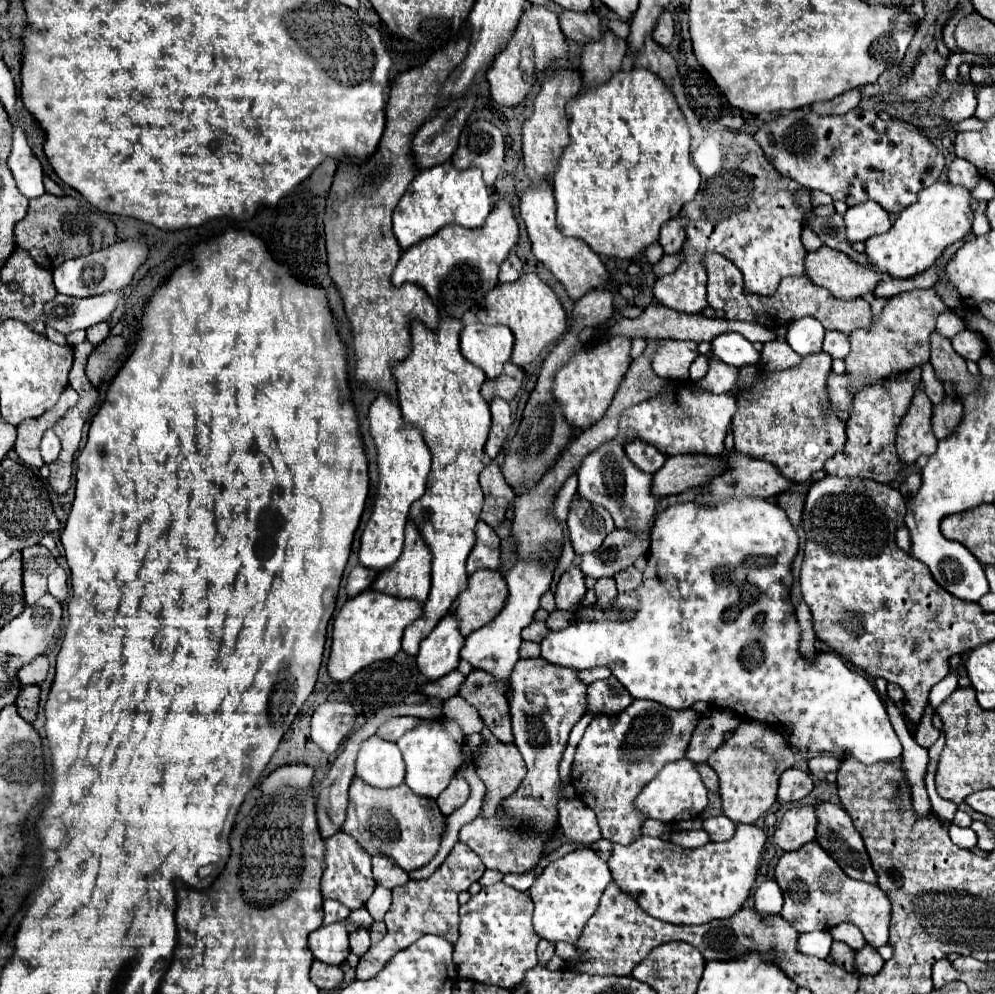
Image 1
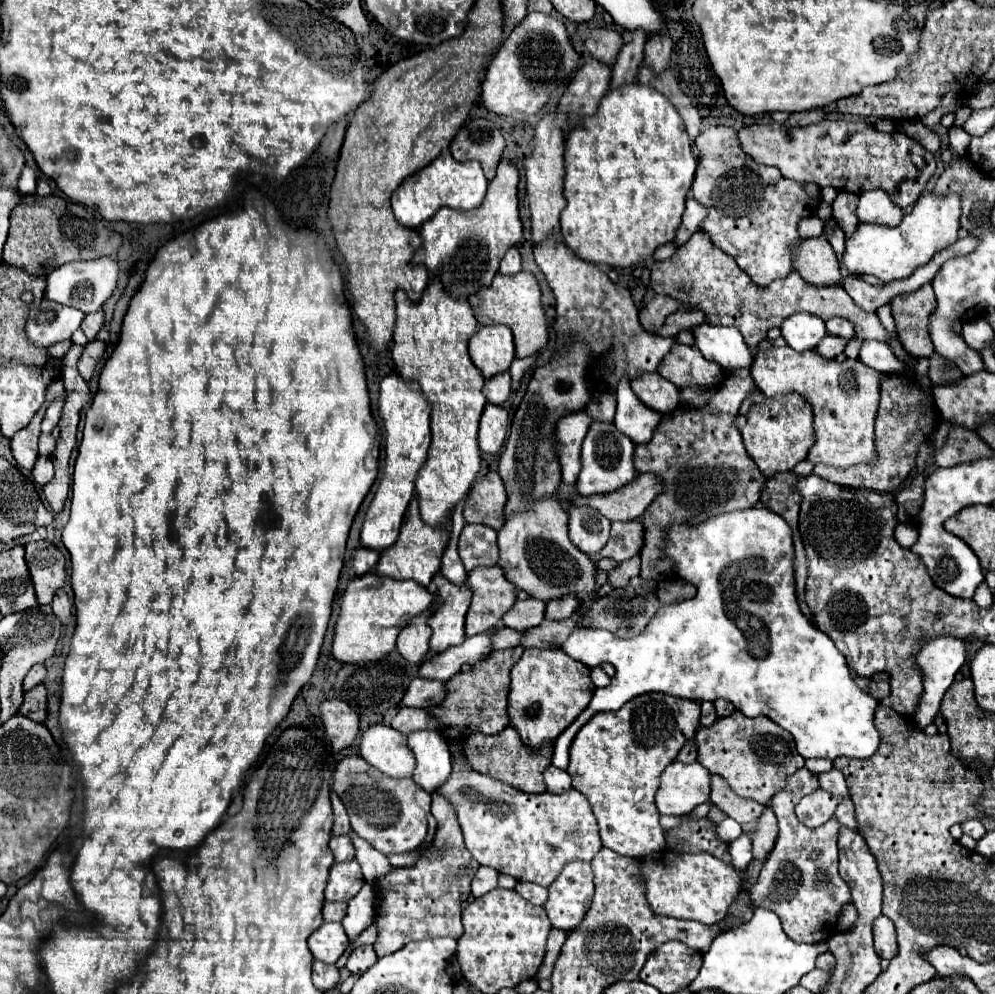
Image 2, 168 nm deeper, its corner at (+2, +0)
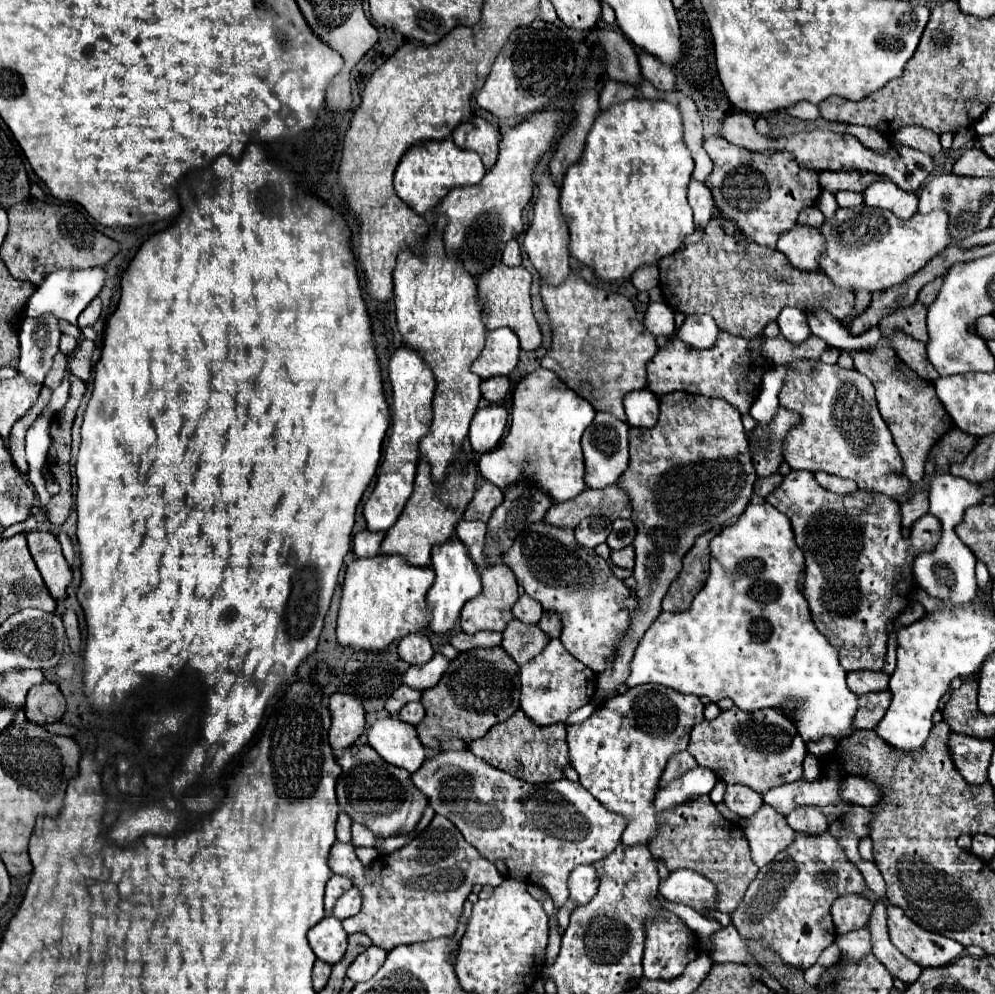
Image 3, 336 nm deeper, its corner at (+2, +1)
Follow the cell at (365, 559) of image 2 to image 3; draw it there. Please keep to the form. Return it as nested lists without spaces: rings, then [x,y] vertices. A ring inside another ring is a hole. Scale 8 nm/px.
[[[368,529],[358,531],[354,535],[354,553],[356,557],[374,557],[380,551],[380,543],[384,539],[384,533],[370,533]]]

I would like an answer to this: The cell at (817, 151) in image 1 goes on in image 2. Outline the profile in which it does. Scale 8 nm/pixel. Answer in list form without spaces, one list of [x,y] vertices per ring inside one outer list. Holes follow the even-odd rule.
[[[822,120],[818,124],[798,128],[786,128],[780,122],[772,122],[768,126],[754,124],[742,128],[738,136],[746,154],[750,154],[760,164],[776,166],[786,178],[812,182],[820,188],[834,186],[836,190],[852,194],[878,188],[890,194],[898,208],[906,210],[924,192],[930,176],[936,172],[936,158],[932,152],[924,150],[916,140],[910,140],[902,132],[886,134],[874,130],[874,126],[862,120]],[[818,140],[828,140],[826,152]]]

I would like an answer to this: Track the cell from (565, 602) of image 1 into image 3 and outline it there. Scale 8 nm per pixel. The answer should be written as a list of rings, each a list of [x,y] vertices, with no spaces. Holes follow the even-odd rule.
[[[544,613],[542,615],[542,619],[540,619],[540,623],[538,623],[538,627],[548,635],[548,637],[552,637],[552,639],[556,639],[556,637],[560,637],[560,631],[562,631],[562,623],[560,623],[560,617],[556,615],[556,613]]]

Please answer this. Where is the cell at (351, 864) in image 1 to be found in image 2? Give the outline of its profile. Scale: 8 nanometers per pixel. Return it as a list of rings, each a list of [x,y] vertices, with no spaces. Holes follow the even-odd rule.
[[[356,858],[346,860],[346,862],[336,862],[330,868],[324,896],[328,902],[334,902],[334,900],[348,902],[360,892],[362,886],[364,886],[364,878],[362,878],[362,870]]]

